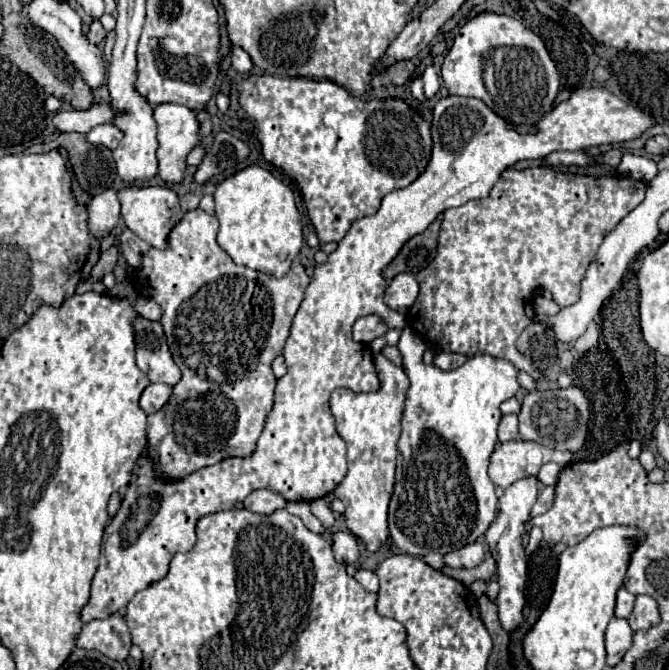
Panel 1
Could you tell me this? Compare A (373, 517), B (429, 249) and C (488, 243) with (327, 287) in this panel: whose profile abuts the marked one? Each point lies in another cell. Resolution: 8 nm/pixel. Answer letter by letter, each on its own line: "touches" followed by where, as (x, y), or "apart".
A: touches (334, 418)
B: touches (401, 248)
C: touches (479, 198)

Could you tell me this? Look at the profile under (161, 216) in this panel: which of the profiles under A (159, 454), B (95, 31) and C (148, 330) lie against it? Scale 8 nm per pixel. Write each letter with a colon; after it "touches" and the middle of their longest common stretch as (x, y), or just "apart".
A: touches (167, 236)
B: apart
C: apart

